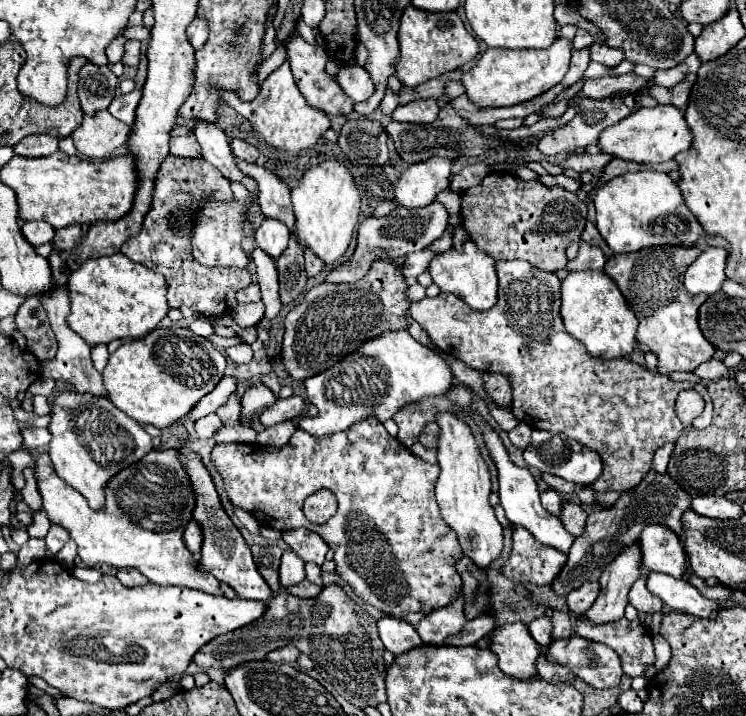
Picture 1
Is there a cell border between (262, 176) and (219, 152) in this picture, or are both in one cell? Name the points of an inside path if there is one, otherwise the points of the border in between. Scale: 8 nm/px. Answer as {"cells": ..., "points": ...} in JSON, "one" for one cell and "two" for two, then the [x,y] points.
{"cells":"two","points":[[236,159],[237,166],[239,166],[239,168],[245,174],[247,174],[247,176],[251,175],[257,181],[257,184],[259,185],[258,202]]}

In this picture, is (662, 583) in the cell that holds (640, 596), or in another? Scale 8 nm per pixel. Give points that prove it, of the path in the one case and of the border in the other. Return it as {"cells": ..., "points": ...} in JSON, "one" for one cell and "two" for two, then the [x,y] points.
{"cells":"two","points":[[650,573],[648,580],[646,581],[647,588],[649,588],[649,590],[654,595],[657,595],[659,598],[661,598],[664,604]]}

